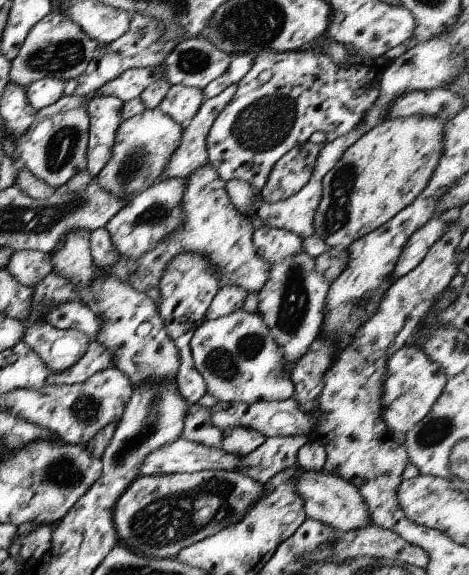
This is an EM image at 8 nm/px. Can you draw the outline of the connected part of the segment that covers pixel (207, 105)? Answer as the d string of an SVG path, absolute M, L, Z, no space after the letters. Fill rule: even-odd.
M233 83L216 97L202 102L198 113L183 128L181 144L172 154L160 180L188 177L208 165L207 135L218 114L233 100L238 86Z

